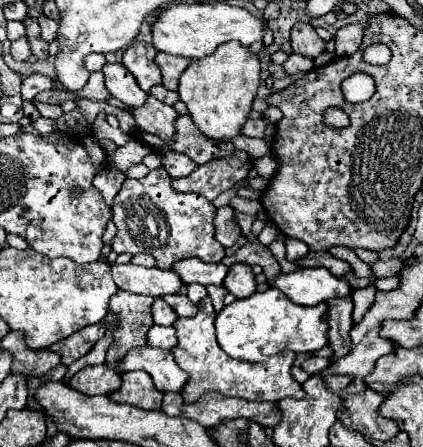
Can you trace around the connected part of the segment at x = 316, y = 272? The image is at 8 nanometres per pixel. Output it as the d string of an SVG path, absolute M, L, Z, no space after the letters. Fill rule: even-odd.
M302 268L276 278L276 288L282 290L292 302L302 306L316 306L332 298L350 294L350 284L324 268Z

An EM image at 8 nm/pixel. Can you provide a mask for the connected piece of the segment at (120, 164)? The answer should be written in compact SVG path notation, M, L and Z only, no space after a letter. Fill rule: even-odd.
M132 138L126 146L120 146L112 156L108 156L108 164L120 172L126 174L126 170L134 164L140 164L140 160L150 154L152 148L148 144L144 144L142 140Z

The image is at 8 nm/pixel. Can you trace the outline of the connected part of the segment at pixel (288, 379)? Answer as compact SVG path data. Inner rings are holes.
M202 298L198 304L198 314L194 318L178 318L174 322L176 336L178 336L178 348L172 350L178 366L190 374L190 380L186 382L182 396L184 402L192 404L200 400L204 394L218 392L228 398L242 398L248 402L278 402L286 396L290 398L304 398L302 386L292 380L292 366L296 360L294 352L280 352L270 356L266 362L252 364L252 362L242 362L230 358L216 342L216 332L214 332L214 318L216 312L212 308L210 298Z

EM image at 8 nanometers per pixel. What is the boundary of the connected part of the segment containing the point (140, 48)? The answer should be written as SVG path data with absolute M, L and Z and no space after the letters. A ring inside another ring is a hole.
M134 40L134 42L126 48L124 58L122 58L122 64L134 74L138 86L140 86L144 92L148 92L152 86L156 86L156 84L162 82L160 68L158 68L158 64L154 62L154 56L156 56L156 48L152 48L152 44Z

